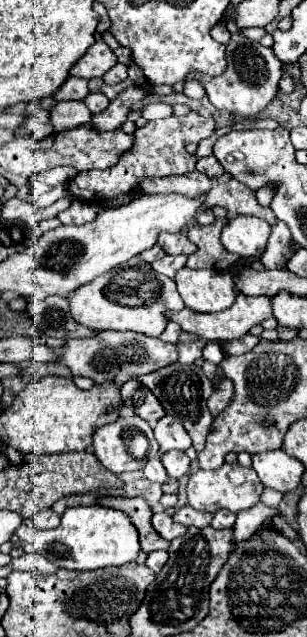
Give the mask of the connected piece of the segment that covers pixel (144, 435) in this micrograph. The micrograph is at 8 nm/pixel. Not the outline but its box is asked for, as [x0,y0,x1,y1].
[93,418,159,474]

